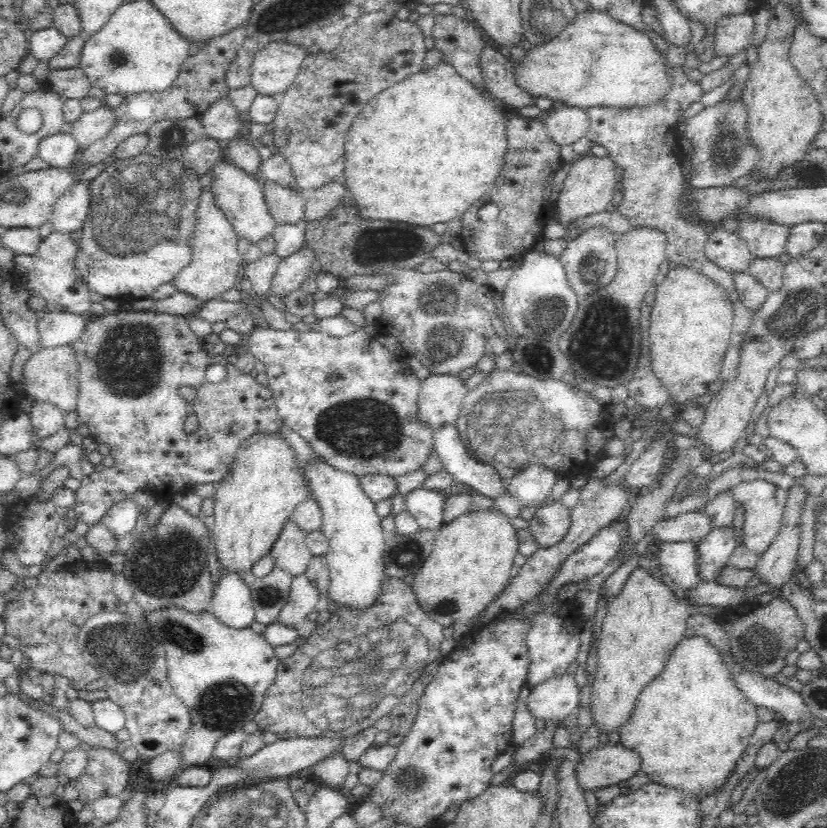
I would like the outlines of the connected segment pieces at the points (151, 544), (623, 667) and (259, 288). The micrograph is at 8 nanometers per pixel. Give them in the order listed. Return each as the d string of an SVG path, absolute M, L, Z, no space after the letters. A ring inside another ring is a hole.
M174 502L174 504L171 506L168 506L168 508L166 508L166 510L164 510L162 513L162 516L160 516L158 519L158 525L155 527L155 529L152 529L150 531L150 529L147 529L145 527L141 534L141 539L134 542L126 552L123 552L124 557L126 557L126 560L124 560L123 575L128 579L128 582L132 587L133 598L138 603L138 606L141 606L142 610L145 612L152 612L152 610L158 610L160 608L172 608L172 606L175 606L176 608L183 608L184 610L190 610L192 611L192 614L198 614L199 612L209 610L211 598L213 595L213 588L208 555L210 552L212 552L212 550L214 550L214 544L211 541L210 531L208 529L208 526L206 526L206 522L204 522L200 517L190 516L190 514L188 514L184 508L181 508L179 504L176 504L176 502Z
M636 567L628 576L622 590L611 598L604 617L599 645L597 647L597 666L591 692L592 720L601 732L616 730L627 723L631 710L638 700L642 689L655 679L664 668L667 658L672 656L672 650L678 646L679 640L686 635L688 619L701 609L681 601L662 579L654 577L646 569Z
M275 252L261 254L254 262L248 262L243 266L243 274L252 284L252 294L259 298L270 293L270 286L276 272L278 263L282 260Z

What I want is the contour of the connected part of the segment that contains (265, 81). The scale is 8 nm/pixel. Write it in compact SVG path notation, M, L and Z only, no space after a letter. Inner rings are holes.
M272 41L255 52L250 84L261 95L279 97L296 80L306 56L302 47L286 41Z

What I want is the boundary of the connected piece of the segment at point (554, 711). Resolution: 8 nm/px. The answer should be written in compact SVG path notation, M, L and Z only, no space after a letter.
M564 673L530 689L525 705L534 718L562 720L577 711L579 691L573 675Z

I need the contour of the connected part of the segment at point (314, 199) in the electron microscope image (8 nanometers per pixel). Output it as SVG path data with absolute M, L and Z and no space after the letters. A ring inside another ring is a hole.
M342 179L334 180L312 190L306 195L304 218L308 222L324 218L333 208L341 204L340 201L346 193L348 190Z

